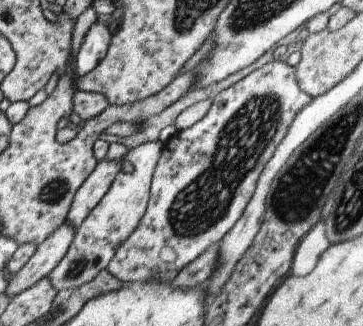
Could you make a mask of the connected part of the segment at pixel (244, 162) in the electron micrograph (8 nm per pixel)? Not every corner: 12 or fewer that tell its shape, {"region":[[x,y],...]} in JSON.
{"region":[[275,59],[163,146],[107,267],[174,281],[243,216],[312,99]]}

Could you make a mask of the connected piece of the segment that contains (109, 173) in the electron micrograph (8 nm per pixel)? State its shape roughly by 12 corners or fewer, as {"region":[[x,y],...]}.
{"region":[[102,160],[76,192],[66,222],[78,229],[110,190],[122,162]]}

